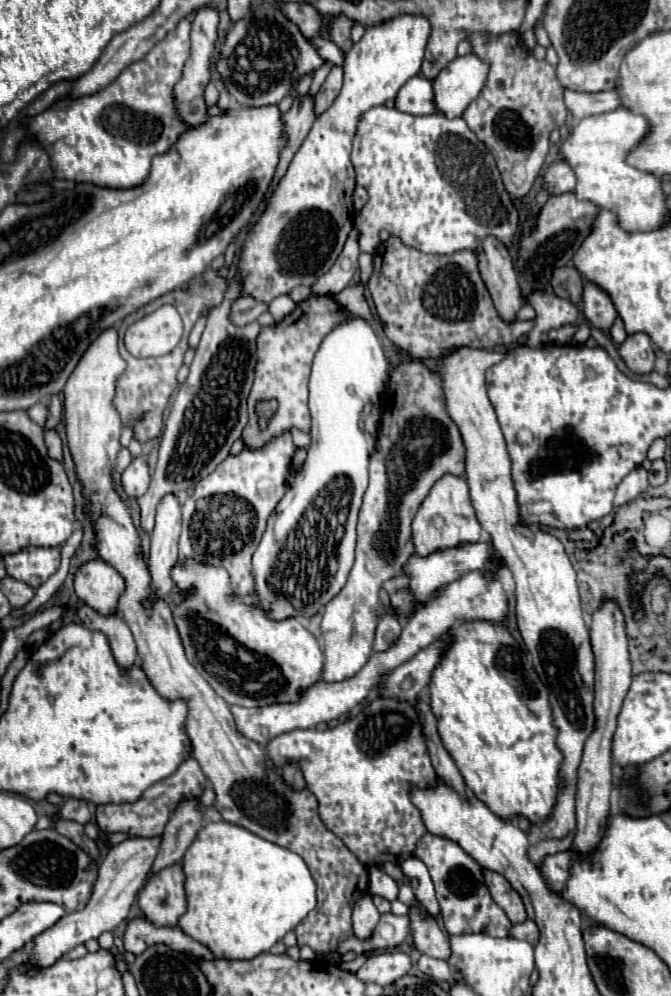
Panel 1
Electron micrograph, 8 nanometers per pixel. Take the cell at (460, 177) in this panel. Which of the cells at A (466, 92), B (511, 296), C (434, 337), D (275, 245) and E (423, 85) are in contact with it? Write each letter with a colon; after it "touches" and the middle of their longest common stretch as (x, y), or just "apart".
A: touches (446, 115)
B: touches (496, 239)
C: touches (428, 253)
D: touches (354, 138)
E: touches (413, 113)

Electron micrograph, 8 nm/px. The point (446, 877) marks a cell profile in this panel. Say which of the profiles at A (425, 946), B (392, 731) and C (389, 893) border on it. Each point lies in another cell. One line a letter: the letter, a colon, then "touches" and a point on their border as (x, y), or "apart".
A: touches (442, 927)
B: touches (417, 843)
C: apart

